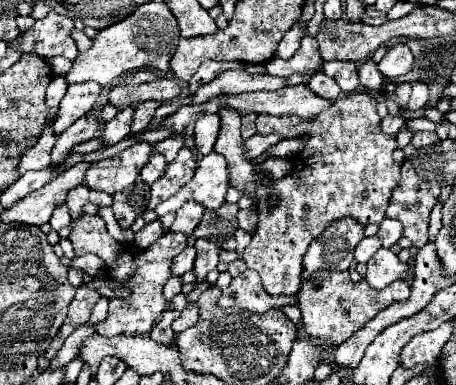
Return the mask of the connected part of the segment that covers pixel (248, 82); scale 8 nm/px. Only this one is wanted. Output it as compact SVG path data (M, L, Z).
M228 70L222 72L212 84L200 86L192 94L192 104L204 104L204 100L212 100L216 96L238 96L242 92L258 92L258 90L276 90L284 88L284 78L278 76L250 76L246 70Z

